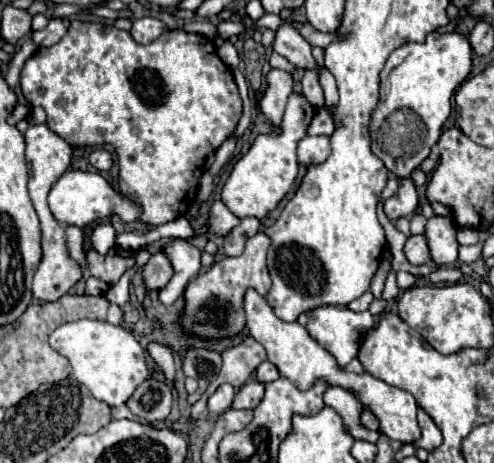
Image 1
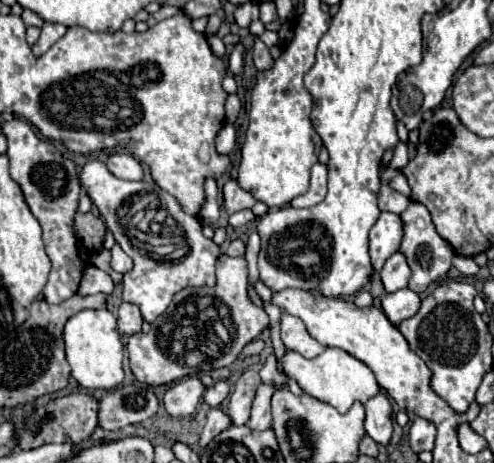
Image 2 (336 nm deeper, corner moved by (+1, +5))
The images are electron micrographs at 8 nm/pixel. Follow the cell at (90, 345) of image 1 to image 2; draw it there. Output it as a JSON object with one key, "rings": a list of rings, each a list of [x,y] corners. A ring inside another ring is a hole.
{"rings":[[[84,309],[72,315],[64,327],[66,359],[72,367],[72,377],[86,389],[114,389],[124,381],[122,343],[116,335],[116,317],[106,309]]]}

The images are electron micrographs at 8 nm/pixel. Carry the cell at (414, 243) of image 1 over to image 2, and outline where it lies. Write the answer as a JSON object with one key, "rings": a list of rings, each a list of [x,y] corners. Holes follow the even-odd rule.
{"rings":[[[394,253],[386,261],[384,269],[380,271],[380,279],[382,279],[386,293],[394,293],[398,289],[404,289],[408,285],[408,275],[410,275],[410,271],[408,271],[408,263],[406,263],[404,255]]]}

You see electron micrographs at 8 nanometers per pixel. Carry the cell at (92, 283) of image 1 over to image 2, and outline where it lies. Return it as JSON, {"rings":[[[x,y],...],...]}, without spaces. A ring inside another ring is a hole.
{"rings":[[[86,265],[82,279],[80,279],[80,287],[78,293],[80,295],[94,295],[94,293],[112,293],[114,283],[110,279],[110,275],[94,265]]]}

